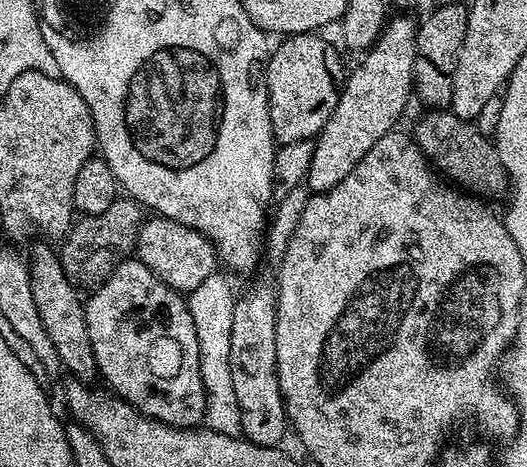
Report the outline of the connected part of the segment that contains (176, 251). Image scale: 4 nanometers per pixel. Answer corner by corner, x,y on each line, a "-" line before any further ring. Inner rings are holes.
150,217
137,228
138,251
136,257
164,285
168,285
179,293
188,293
196,289
208,276
215,274
220,260
214,253
214,248
208,239
188,225
180,225
175,219
-
154,218
154,219
150,219

